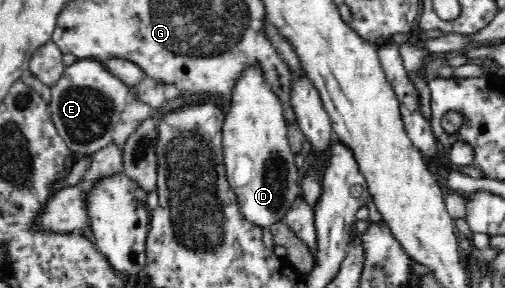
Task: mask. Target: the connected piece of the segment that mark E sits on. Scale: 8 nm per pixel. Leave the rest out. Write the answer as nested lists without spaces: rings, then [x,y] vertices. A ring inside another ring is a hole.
[[[95,57],[77,59],[66,67],[51,93],[51,121],[57,135],[76,157],[100,151],[113,142],[114,129],[132,100],[132,87],[114,76],[106,64]]]

